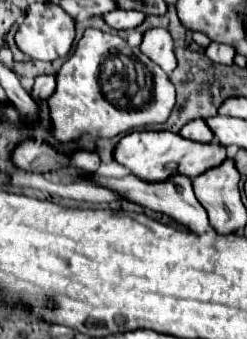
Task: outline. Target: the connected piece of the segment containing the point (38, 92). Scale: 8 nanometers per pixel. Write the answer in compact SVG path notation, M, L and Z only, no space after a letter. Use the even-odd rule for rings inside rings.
M38 76L36 84L32 88L32 98L46 100L52 96L54 90L56 90L56 78L54 76Z

